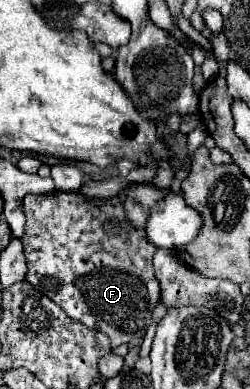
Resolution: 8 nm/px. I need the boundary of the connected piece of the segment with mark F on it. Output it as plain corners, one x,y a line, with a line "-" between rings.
53,191
53,193
49,193
49,195
27,195
27,197
23,199
23,209
25,209
25,217
27,217
25,235
23,235
23,253
25,253
25,259
27,259
27,267
29,267
25,279
27,279
35,289
39,289
39,291
43,289
43,293
45,293
49,299
53,299
61,309
65,309
65,313
67,313
71,319
81,321
83,325
93,327
93,329
99,329
99,331
103,331
105,335
109,335
113,349
119,347
121,343
129,343
131,339
145,335
147,327
151,325
151,313
153,313
155,305
157,305
159,299
161,299
161,295
159,295
161,289
159,289
159,283
157,283
155,273
153,273
153,253
155,253
155,247
153,247
151,243
147,243
145,231
139,229
139,227
135,227
135,225
127,219
125,207
123,207
125,199
127,199
125,193
119,193
119,195
111,197
111,199
87,199
87,197
81,195
79,191
77,191
77,193

